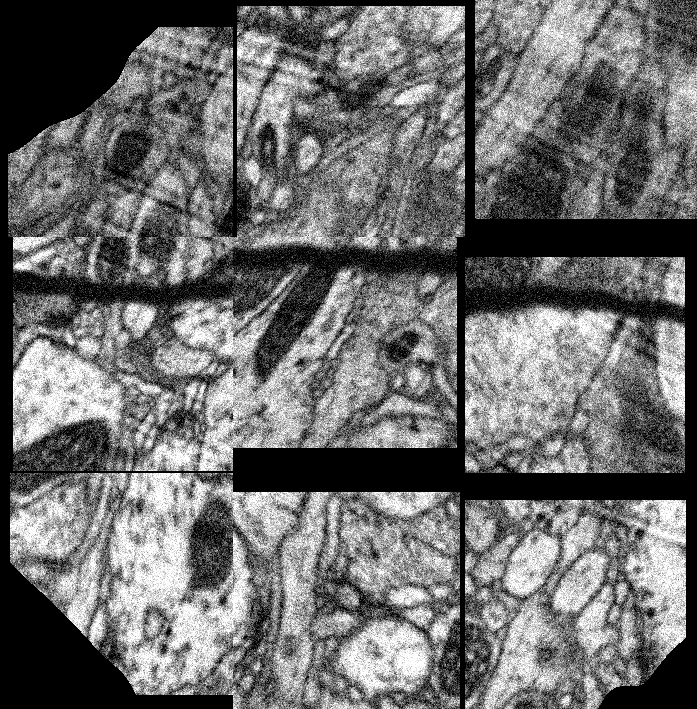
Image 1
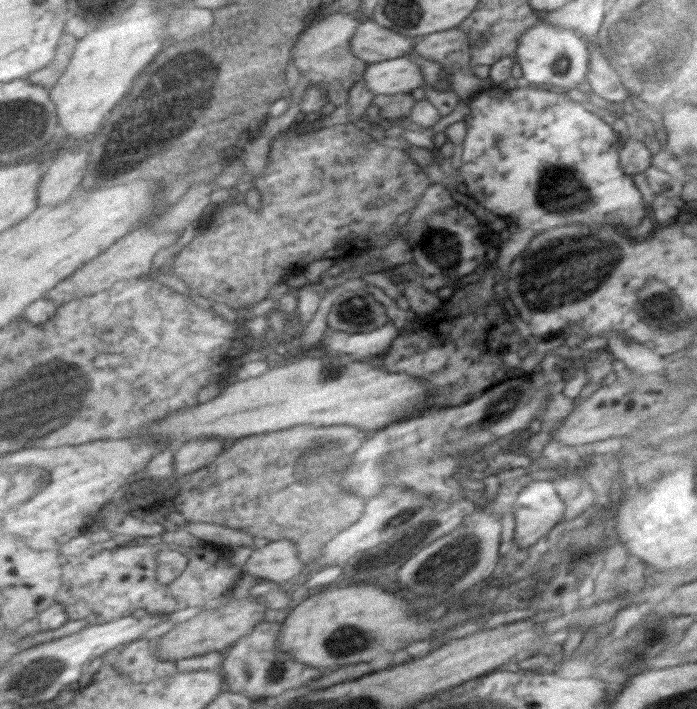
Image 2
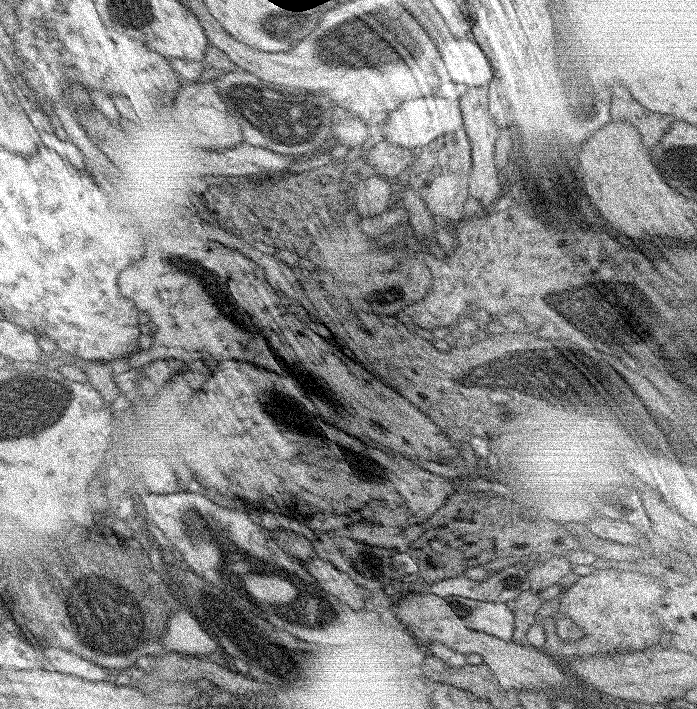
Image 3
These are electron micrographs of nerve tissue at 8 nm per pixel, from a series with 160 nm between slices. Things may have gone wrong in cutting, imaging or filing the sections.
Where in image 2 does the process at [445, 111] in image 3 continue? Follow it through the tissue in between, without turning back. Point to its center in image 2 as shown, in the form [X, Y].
[400, 76]

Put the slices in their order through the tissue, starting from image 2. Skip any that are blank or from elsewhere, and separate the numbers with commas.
2, 1, 3

